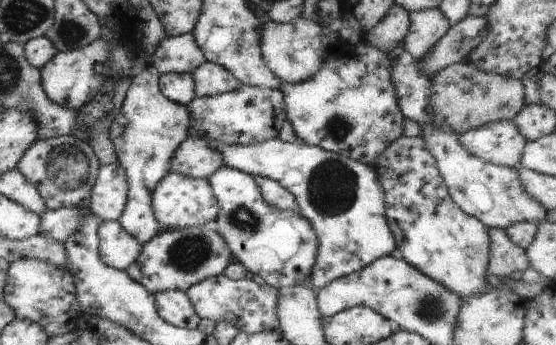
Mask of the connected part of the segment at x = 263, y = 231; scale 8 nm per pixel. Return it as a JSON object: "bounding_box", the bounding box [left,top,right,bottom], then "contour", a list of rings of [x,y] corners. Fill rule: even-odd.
{"bounding_box":[205,165,317,289],"contour":[[[221,165],[206,180],[220,208],[215,219],[205,225],[221,236],[231,257],[275,289],[295,286],[309,278],[317,253],[317,238],[299,211],[280,212],[267,205],[253,178],[236,169]]]}

